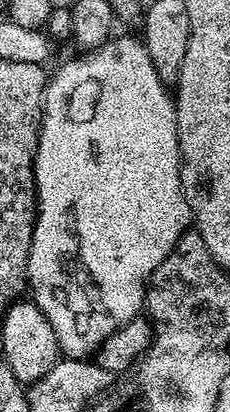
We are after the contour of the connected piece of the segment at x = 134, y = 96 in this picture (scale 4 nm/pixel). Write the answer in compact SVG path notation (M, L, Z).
M141 38L117 39L97 47L94 51L79 54L79 59L66 63L58 72L53 72L46 85L46 97L42 100L42 126L38 128L38 152L34 158L34 187L38 190L38 214L34 216L34 232L30 242L30 254L26 256L26 278L33 302L48 317L52 329L56 333L58 350L68 359L86 359L93 356L102 343L118 330L120 323L102 308L98 299L118 299L130 287L131 312L143 310L146 297L146 286L153 280L155 271L163 263L167 255L173 251L183 231L191 226L190 206L182 192L180 181L180 165L182 158L178 152L178 126L176 125L176 109L174 99L168 92L167 84L156 73L152 65L152 57L148 57L148 49Z

